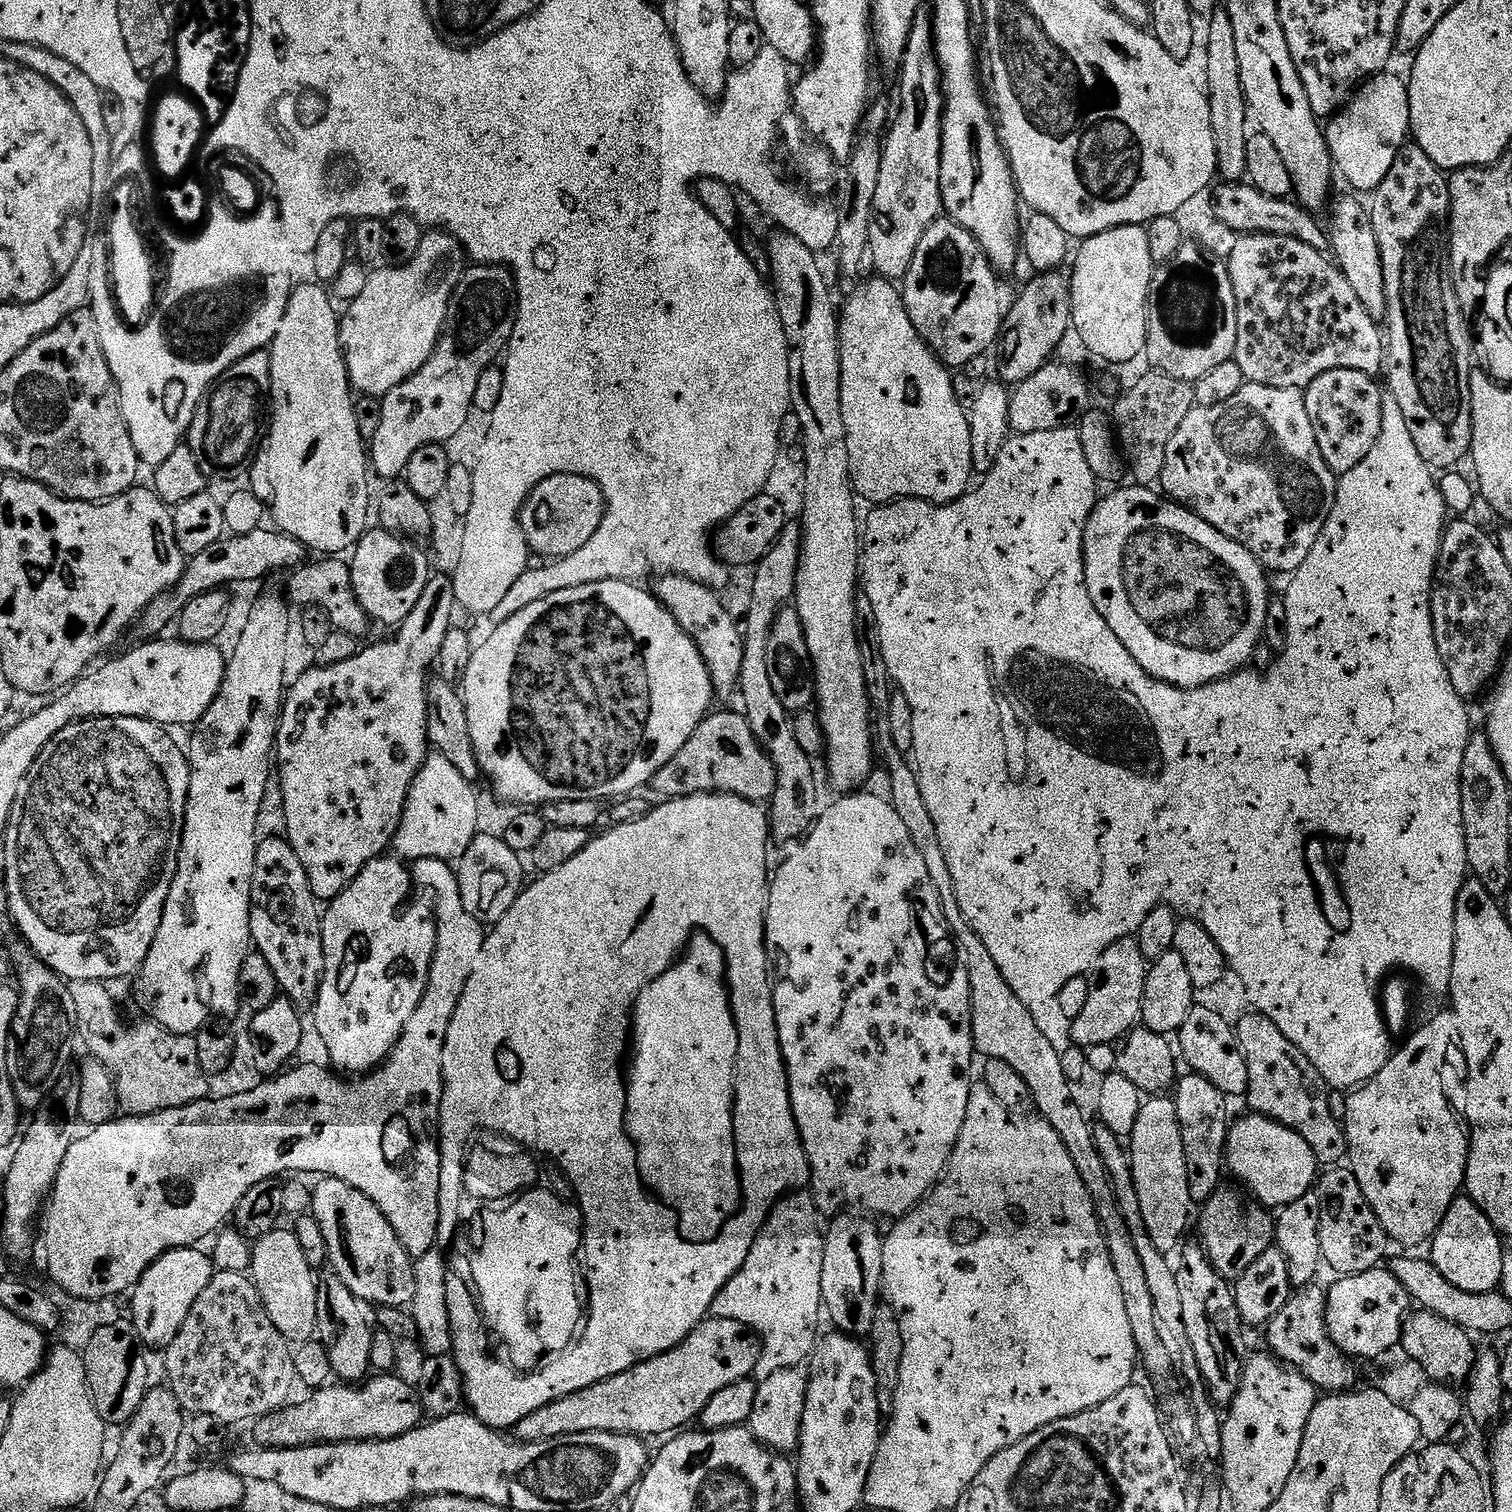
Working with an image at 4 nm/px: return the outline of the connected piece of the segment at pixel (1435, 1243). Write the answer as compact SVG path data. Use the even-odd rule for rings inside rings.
M1466 1194L1456 1197L1456 1201L1446 1210L1442 1226L1433 1234L1430 1241L1430 1259L1438 1273L1453 1286L1472 1294L1494 1292L1499 1289L1504 1260L1504 1244L1501 1233L1490 1222L1478 1205Z

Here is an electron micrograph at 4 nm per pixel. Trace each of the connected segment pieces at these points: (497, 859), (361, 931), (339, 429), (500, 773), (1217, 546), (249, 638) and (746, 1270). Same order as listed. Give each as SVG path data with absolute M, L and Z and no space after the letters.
M480 832L460 857L456 869L463 906L483 924L495 924L513 905L524 888L521 855L510 849L499 835Z
M385 854L376 860L370 861L360 871L358 878L354 878L354 882L350 882L350 886L346 886L346 890L342 890L342 894L338 894L323 909L322 946L324 947L324 977L320 980L320 989L318 990L318 998L314 1005L314 1013L316 1012L316 1032L320 1035L320 1040L324 1043L324 1048L328 1051L329 1058L332 1059L330 1061L331 1067L337 1073L367 1074L379 1068L388 1059L388 1055L392 1052L392 1047L400 1041L400 1035L404 1032L406 1022L410 1022L410 1014L414 1014L418 1002L422 1002L424 997L424 991L428 985L430 966L432 965L434 950L436 949L436 917L431 911L423 912L420 908L411 908L408 905L408 899L412 896L412 884L414 885L414 877L409 865L395 855Z
M311 282L312 284L300 284L297 283L292 290L292 297L288 299L288 305L286 306L286 314L282 314L282 326L278 326L278 334L272 339L270 345L270 355L272 358L272 402L270 405L270 423L266 428L266 444L268 440L268 453L264 456L264 464L268 467L268 484L272 487L272 504L270 500L270 516L276 519L275 527L279 531L283 532L286 536L293 536L298 542L302 542L305 549L311 550L312 548L316 551L316 554L344 554L340 552L347 553L349 550L355 549L356 543L360 541L360 537L364 535L365 532L369 531L370 524L368 524L368 512L370 516L370 504L368 508L368 476L370 477L370 456L366 451L366 441L362 438L362 434L358 434L358 418L356 417L356 406L354 403L354 389L348 382L348 367L344 361L344 350L340 347L340 320L338 319L338 312L332 309L333 297L323 292L321 285L316 282Z
M617 578L594 582L586 586L574 586L570 590L558 590L558 594L550 594L538 602L530 602L530 606L526 606L526 610L518 610L518 614L514 614L514 618L506 618L501 624L495 625L491 629L493 632L481 644L479 642L475 645L472 657L470 658L470 664L466 669L462 681L462 699L466 706L466 718L470 722L470 738L474 738L474 754L480 763L481 773L486 777L486 780L488 776L493 790L506 803L520 804L516 806L543 806L550 802L558 802L559 800L598 800L608 802L613 798L627 798L639 793L641 791L640 787L643 784L644 787L651 785L652 776L658 774L658 770L662 770L662 766L666 766L666 762L670 762L670 758L674 758L674 754L678 754L678 750L682 750L682 746L686 746L686 741L690 739L690 734L694 734L694 730L698 730L698 726L704 721L704 717L709 715L710 709L713 707L711 704L712 696L714 697L714 689L712 687L712 679L710 678L710 670L706 666L706 662L702 658L698 646L694 646L694 642L686 634L686 630L682 630L682 626L678 626L676 619L664 609L663 604L656 599L655 595L649 589L647 592L646 589L639 588L636 584L627 584L624 580L627 579Z
M1131 486L1132 488L1117 487L1108 497L1101 499L1096 509L1090 514L1084 531L1084 577L1086 578L1086 590L1090 594L1090 602L1098 606L1098 614L1106 618L1106 626L1118 634L1118 642L1130 650L1134 662L1146 670L1148 676L1161 680L1167 684L1175 684L1177 688L1201 688L1212 684L1215 680L1224 680L1227 676L1234 676L1251 661L1255 647L1264 639L1264 627L1266 626L1266 610L1270 593L1268 593L1268 580L1263 564L1257 562L1254 554L1246 550L1238 542L1226 538L1210 522L1198 518L1189 508L1183 508L1175 500L1165 498L1159 491L1148 486Z
M271 590L265 591L262 596L258 597L253 602L253 610L250 613L250 618L247 621L246 630L243 631L241 640L239 640L238 650L235 650L234 656L226 661L226 667L224 670L224 681L222 686L218 690L218 694L214 698L214 702L206 710L206 714L195 726L191 729L192 741L186 744L186 755L188 757L188 769L190 770L190 790L188 791L188 801L186 802L186 810L184 811L184 833L182 834L182 846L180 847L180 857L178 858L178 870L174 874L174 882L170 886L170 894L166 898L166 906L162 910L162 922L158 926L156 931L156 937L154 942L150 946L150 954L144 959L144 964L141 966L140 971L135 973L134 981L136 980L136 1004L145 1012L145 1017L151 1018L155 1023L159 1024L161 1028L164 1028L168 1032L175 1032L177 1036L187 1036L189 1034L195 1034L204 1027L205 1024L209 1023L213 1018L228 1018L224 1016L232 1016L237 1011L241 1011L242 1005L240 1003L240 991L238 990L238 974L242 974L242 962L248 957L250 949L253 947L252 942L252 931L250 930L250 906L252 905L252 879L254 878L254 854L256 853L256 846L258 843L258 835L256 836L256 827L260 824L260 807L264 804L264 795L268 792L268 775L273 775L274 772L274 749L276 746L276 732L280 729L280 714L284 706L284 698L286 695L286 680L284 684L284 675L288 672L288 635L293 635L294 632L294 616L288 613L290 604L283 595L280 596L276 592Z
M794 1190L782 1196L768 1215L768 1223L756 1233L756 1241L742 1262L742 1270L718 1290L711 1315L717 1320L733 1320L752 1329L762 1341L759 1367L768 1372L801 1367L811 1359L820 1338L818 1326L823 1315L822 1265L825 1258L822 1213L811 1191Z

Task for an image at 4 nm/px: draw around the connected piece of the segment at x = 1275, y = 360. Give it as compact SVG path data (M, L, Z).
M1254 233L1241 235L1234 246L1233 253L1226 260L1230 282L1234 282L1234 302L1238 314L1238 342L1236 343L1235 360L1242 366L1245 381L1250 384L1274 386L1275 388L1299 388L1306 390L1314 378L1326 374L1330 370L1358 370L1373 378L1381 375L1386 364L1386 340L1382 335L1381 325L1370 314L1366 314L1366 306L1358 302L1358 294L1354 294L1350 282L1340 273L1339 267L1325 253L1311 249L1306 242L1295 240L1292 237L1272 236L1270 233Z

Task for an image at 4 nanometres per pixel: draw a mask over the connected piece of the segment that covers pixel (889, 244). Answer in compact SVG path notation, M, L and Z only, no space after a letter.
M927 11L917 12L914 26L910 26L910 42L898 69L900 75L900 109L894 112L882 143L882 170L878 170L878 191L874 194L870 238L870 262L879 277L893 282L901 281L908 273L910 262L922 235L935 220L941 219L940 155L942 154L942 122L944 121L944 85L940 78L940 63L936 60L936 47L932 33L932 18Z

